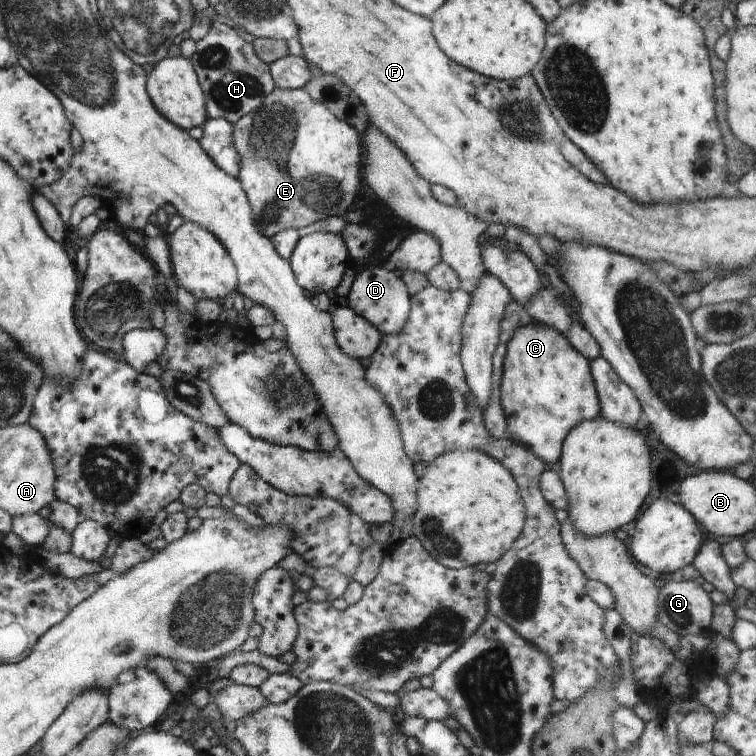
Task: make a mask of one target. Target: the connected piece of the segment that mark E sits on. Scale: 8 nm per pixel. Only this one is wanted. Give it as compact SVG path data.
M304 89L274 90L263 103L233 124L233 143L238 153L237 179L240 181L258 230L268 238L288 229L298 230L330 217L344 217L360 188L360 166L364 166L362 135L336 118Z

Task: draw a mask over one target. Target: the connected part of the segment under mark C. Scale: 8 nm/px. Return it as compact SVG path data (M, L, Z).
M539 323L519 326L507 342L501 376L501 405L507 416L507 430L515 443L530 449L546 466L559 462L564 439L571 428L600 415L601 406L589 361L572 347L565 335Z

